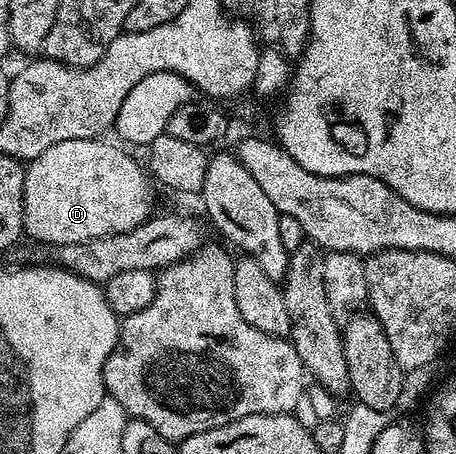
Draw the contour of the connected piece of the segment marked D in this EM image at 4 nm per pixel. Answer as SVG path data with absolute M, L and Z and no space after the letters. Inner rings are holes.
M105 138L55 142L55 146L43 150L39 158L28 161L23 190L26 237L30 236L31 239L37 240L33 242L41 246L87 242L91 238L103 238L111 234L123 234L127 230L135 230L154 215L154 185L151 183L150 173L142 165L141 169L124 152L126 151L124 147L113 144L108 144Z

